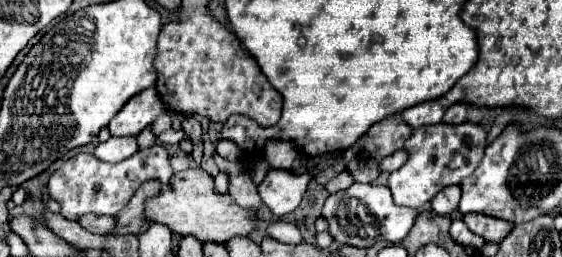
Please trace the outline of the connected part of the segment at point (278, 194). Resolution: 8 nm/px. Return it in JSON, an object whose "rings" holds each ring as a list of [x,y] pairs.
{"rings":[[[271,170],[259,186],[259,196],[275,216],[293,212],[309,184],[309,176],[295,176],[287,170]]]}

